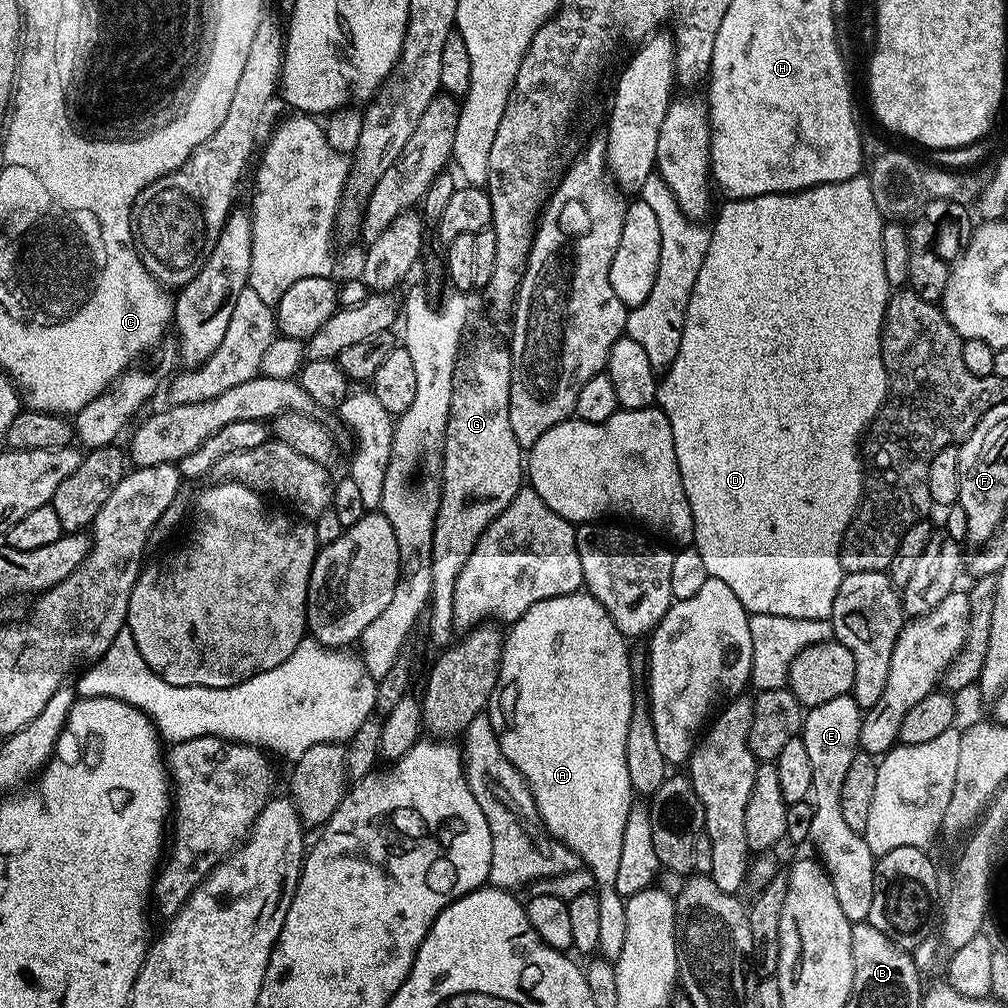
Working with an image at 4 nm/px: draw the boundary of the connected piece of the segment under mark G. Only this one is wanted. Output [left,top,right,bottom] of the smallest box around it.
[428,330,526,650]

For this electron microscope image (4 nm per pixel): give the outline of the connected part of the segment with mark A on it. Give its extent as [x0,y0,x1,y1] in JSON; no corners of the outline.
[486,590,634,885]

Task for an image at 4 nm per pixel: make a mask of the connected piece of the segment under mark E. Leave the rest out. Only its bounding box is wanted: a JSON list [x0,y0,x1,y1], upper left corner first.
[800,694,875,923]

